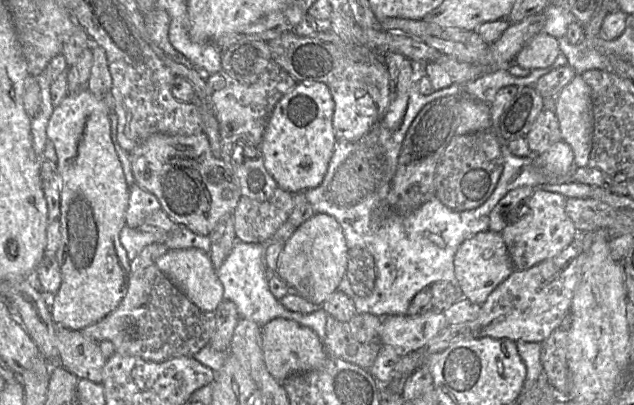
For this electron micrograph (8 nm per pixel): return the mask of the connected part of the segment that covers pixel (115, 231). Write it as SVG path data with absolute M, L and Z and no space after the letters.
M88 89L77 93L68 94L62 102L54 108L46 128L48 141L51 142L57 154L57 169L62 178L60 188L60 233L61 241L56 251L56 259L61 272L61 285L58 291L50 297L50 310L52 318L57 325L70 330L81 331L83 328L94 324L112 311L120 304L127 293L128 284L131 276L130 260L127 252L120 242L120 232L126 225L126 210L129 201L129 186L125 180L121 162L111 139L109 109L104 102L96 98Z

